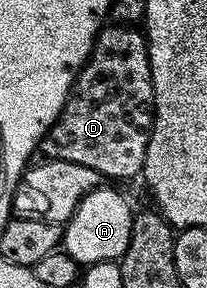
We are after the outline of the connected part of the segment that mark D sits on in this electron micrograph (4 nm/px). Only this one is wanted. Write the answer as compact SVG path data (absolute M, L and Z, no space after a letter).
M105 25L93 40L93 53L53 128L41 141L46 160L87 165L109 181L140 176L145 169L149 135L153 132L153 82L149 44L133 25Z

